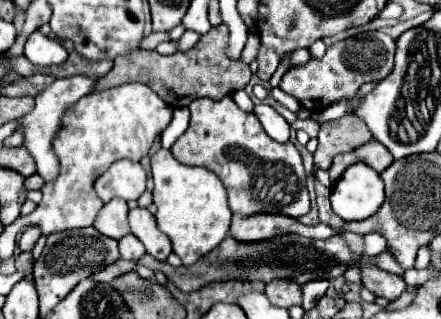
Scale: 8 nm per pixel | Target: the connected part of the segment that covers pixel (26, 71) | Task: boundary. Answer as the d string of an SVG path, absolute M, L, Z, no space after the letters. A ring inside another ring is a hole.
M18 56L12 62L12 70L22 74L22 76L32 76L34 74L34 64L30 60L26 60L26 56Z

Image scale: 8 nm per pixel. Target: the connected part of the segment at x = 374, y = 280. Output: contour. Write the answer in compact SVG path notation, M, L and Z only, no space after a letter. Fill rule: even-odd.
M370 264L366 268L362 268L362 284L372 294L388 298L388 300L396 300L406 290L406 282L402 276L382 272L380 268L374 268Z

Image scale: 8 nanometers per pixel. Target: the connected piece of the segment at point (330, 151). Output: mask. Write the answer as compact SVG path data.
M342 116L340 120L324 122L318 134L320 144L314 152L314 164L328 170L336 154L352 152L370 140L372 134L358 116Z

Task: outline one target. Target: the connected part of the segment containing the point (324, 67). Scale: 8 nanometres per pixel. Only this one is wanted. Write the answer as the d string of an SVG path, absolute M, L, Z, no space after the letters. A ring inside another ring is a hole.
M380 30L364 32L362 36L346 38L332 44L320 60L312 58L300 68L290 68L288 74L284 74L280 88L292 94L304 108L322 112L326 106L340 98L354 98L364 82L386 78L394 67L395 50L396 42L388 34Z

